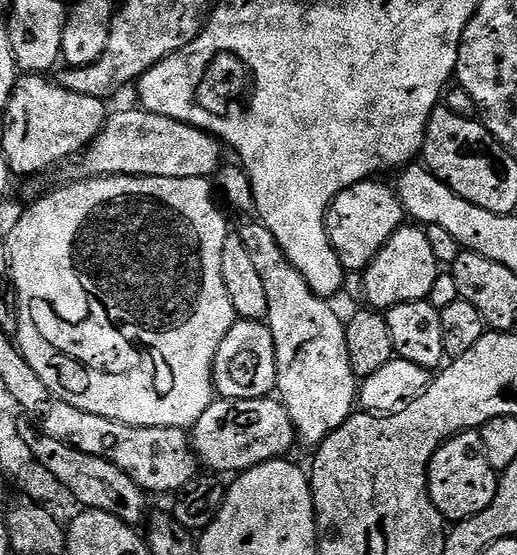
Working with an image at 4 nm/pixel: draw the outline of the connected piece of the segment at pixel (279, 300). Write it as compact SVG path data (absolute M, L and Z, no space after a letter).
M224 166L217 179L233 198L239 199L229 210L233 231L245 244L269 300L265 322L273 333L277 395L293 421L298 442L314 449L325 437L341 429L357 407L357 380L349 365L347 329L344 320L339 320L338 313L330 307L332 304L313 293L293 261L285 257L281 245L277 245L277 237L269 233L269 225L265 225L261 213L257 213L257 201L247 172L242 166L234 166Z

